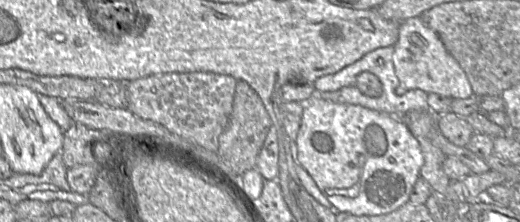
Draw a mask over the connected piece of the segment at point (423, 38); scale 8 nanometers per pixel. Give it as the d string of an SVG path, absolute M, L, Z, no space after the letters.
M411 17L399 23L399 36L393 47L394 70L399 79L396 89L398 95L403 95L411 89L437 93L451 99L465 99L474 95L464 70L447 51L437 33L428 27L420 17Z

